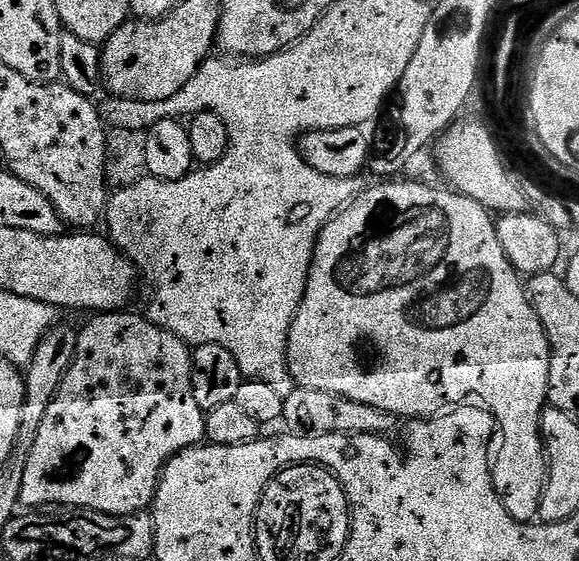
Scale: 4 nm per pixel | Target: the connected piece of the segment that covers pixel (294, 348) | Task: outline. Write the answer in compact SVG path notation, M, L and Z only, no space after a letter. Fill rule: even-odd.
M380 181L377 187L369 186L363 195L357 195L340 214L334 216L324 230L320 232L320 238L316 240L316 251L312 254L312 267L308 270L308 284L306 285L306 293L304 299L300 302L298 313L294 317L294 321L290 325L290 333L288 334L288 368L292 374L292 379L297 387L305 387L306 389L322 389L322 393L334 393L338 397L346 397L350 401L358 401L362 405L370 405L374 409L382 409L386 413L399 417L404 421L415 421L417 419L427 419L435 417L445 410L447 403L451 405L460 405L471 395L477 395L479 402L483 404L487 410L491 411L493 418L496 419L498 428L498 446L494 451L494 458L491 460L492 465L492 484L496 490L496 495L502 501L502 505L506 505L506 513L510 513L510 517L514 517L514 521L519 523L531 523L539 516L540 506L542 505L542 493L544 486L548 480L548 456L544 453L544 438L540 432L540 415L543 413L546 404L548 403L548 378L550 377L550 357L552 350L548 344L546 337L546 329L542 325L542 321L538 317L538 313L532 308L532 301L528 297L525 284L522 282L522 276L512 268L510 261L506 257L506 253L502 253L502 244L498 242L498 233L496 232L496 224L493 216L490 214L487 207L482 206L478 201L474 201L470 197L461 195L459 191L451 189L443 189L439 191L436 187L427 187L424 183L396 183L400 181ZM362 340L371 347L376 349L377 353L382 357L374 367L371 365L359 365L356 363L356 358L359 356L356 350L356 343Z

